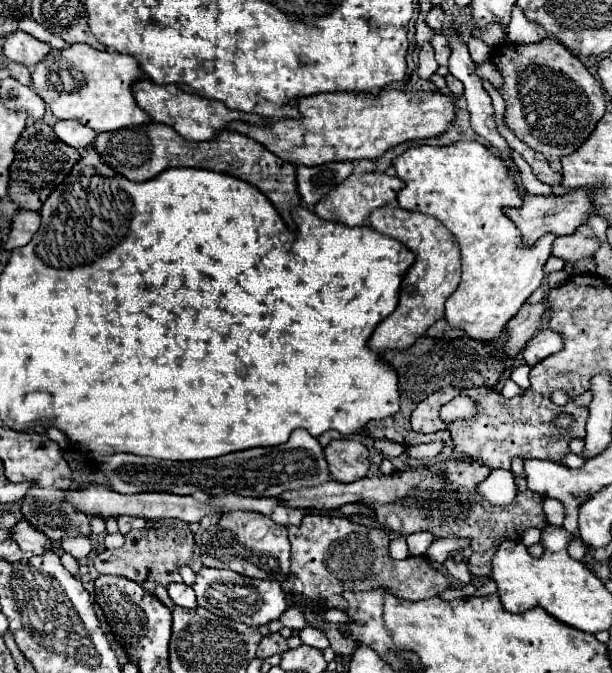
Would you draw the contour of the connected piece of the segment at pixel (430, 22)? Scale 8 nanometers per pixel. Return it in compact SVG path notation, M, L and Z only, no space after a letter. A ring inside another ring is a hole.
M431 8L431 12L427 14L427 26L431 26L435 32L441 32L443 28L443 18L445 18L445 12L441 8Z

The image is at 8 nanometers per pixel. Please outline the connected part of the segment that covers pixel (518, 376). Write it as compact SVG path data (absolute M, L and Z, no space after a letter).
M523 364L523 366L517 366L515 370L513 370L513 374L511 374L511 380L525 392L527 388L529 388L529 378L527 378L527 374L529 374L529 366L527 364Z

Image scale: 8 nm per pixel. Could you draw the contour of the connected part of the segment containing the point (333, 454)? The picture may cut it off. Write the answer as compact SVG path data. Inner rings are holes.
M333 440L325 450L331 480L355 482L369 472L369 452L361 442L355 440Z

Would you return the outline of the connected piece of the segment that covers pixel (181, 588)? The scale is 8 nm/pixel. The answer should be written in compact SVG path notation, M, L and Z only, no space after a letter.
M169 584L167 586L167 592L169 592L169 598L181 606L181 608L195 608L197 606L197 600L195 600L195 592L191 586L187 584Z

